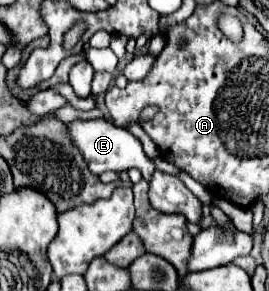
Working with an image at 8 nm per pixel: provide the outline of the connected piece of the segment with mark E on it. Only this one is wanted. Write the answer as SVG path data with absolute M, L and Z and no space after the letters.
M93 118L93 120L73 120L69 124L65 124L69 140L73 142L73 146L79 148L79 152L83 154L89 170L93 174L103 174L107 170L113 172L121 172L121 170L129 170L129 168L137 168L143 171L155 171L153 169L153 161L143 151L141 142L125 128L115 126L113 122L105 120L105 118Z

